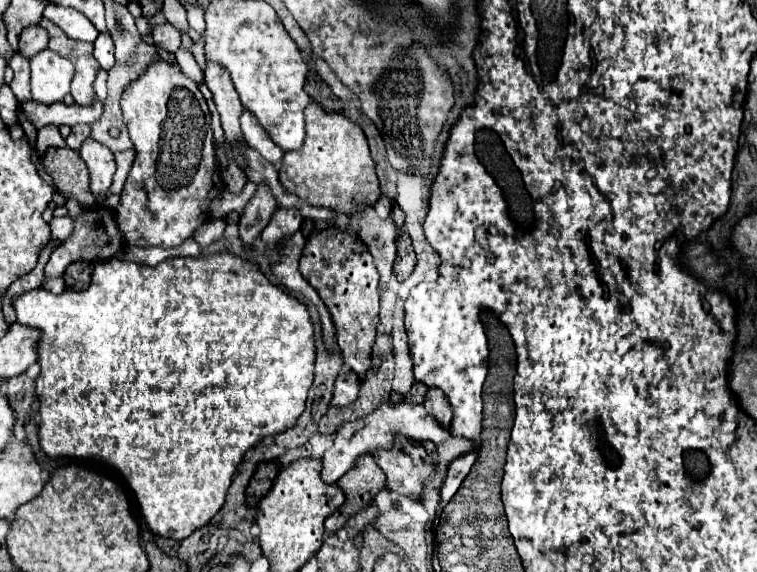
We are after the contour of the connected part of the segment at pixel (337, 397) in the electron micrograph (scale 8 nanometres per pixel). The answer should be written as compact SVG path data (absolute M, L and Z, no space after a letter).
M342 368L336 382L334 382L334 406L342 408L342 406L350 406L360 390L360 382L358 376L350 370L350 368Z

